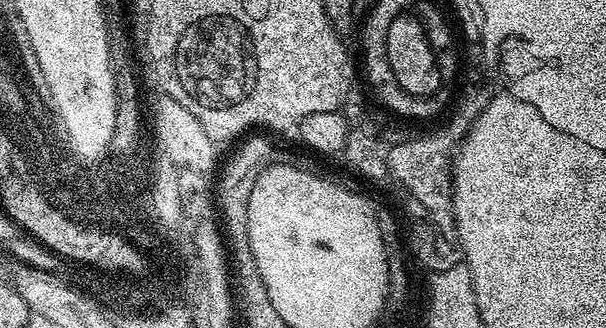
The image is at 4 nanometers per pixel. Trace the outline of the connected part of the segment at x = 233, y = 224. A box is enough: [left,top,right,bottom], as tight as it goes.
[215,133,281,274]

